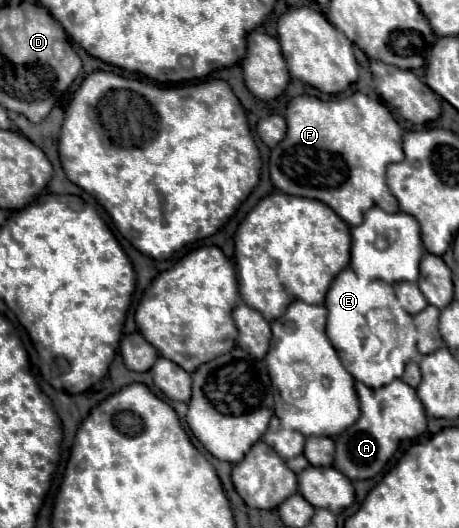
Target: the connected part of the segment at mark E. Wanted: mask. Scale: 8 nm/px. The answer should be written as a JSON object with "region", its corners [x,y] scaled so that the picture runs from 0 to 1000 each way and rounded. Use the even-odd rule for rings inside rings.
{"region":[[[749,508],[719,538],[706,580],[715,583],[715,640],[741,667],[758,705],[767,705],[780,723],[802,727],[802,735],[832,735],[837,727],[850,727],[876,712],[876,701],[889,686],[906,686],[915,678],[911,663],[902,663],[902,636],[893,633],[893,655],[871,667],[871,686],[854,682],[850,667],[832,667],[832,644],[802,614],[802,591],[815,583],[854,583],[854,591],[876,591],[850,538],[837,538],[832,530],[784,530],[763,508]]]}

